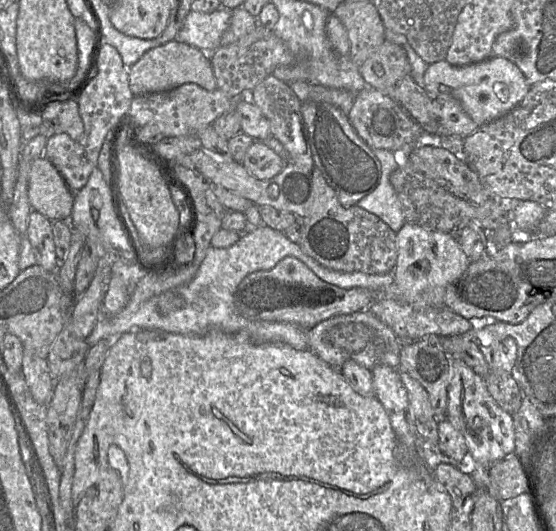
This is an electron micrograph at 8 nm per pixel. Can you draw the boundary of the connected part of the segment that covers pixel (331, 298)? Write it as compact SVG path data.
M291 256L283 258L270 270L247 275L234 293L235 310L241 316L249 320L291 323L305 331L333 316L365 310L377 300L376 293L366 288L343 289L323 281Z

